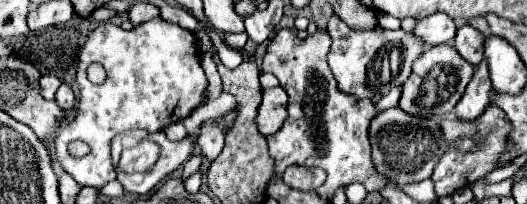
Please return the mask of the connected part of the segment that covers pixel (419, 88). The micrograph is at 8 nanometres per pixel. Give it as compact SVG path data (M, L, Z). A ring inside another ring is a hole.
M431 46L423 52L423 56L419 56L419 60L415 60L411 76L403 84L399 108L403 108L403 112L409 112L411 116L445 116L453 112L455 104L461 100L465 86L473 78L473 72L475 68L467 60L459 58L459 52L453 46Z

